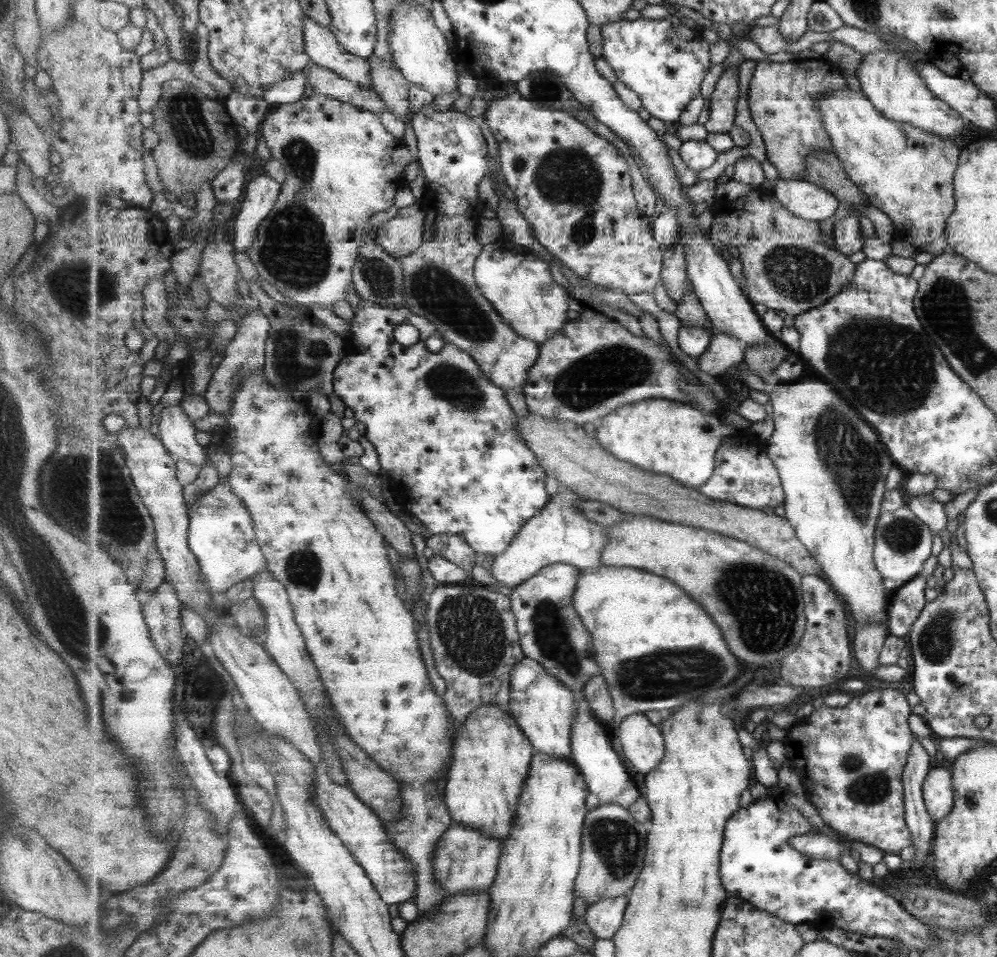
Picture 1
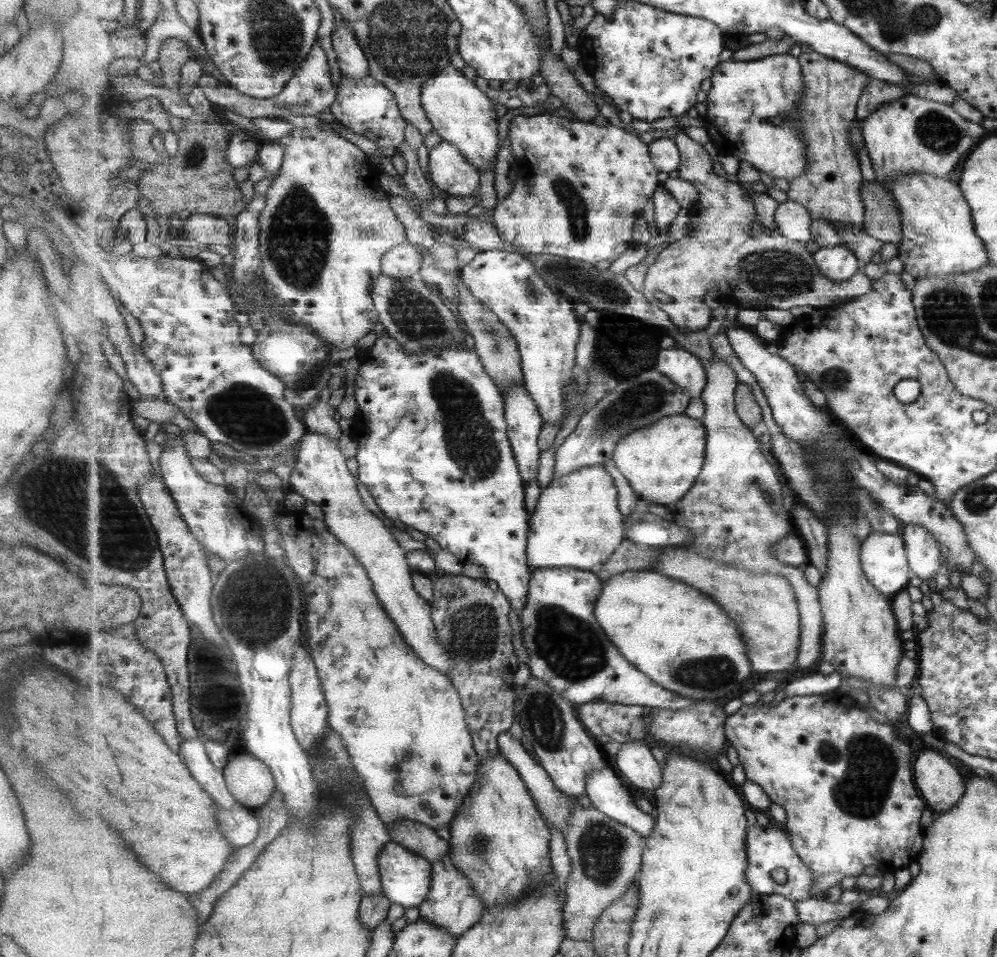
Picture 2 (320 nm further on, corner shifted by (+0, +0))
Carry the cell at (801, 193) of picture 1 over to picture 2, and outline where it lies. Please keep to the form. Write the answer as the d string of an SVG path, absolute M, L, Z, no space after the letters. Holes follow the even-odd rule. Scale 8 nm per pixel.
M789 198L776 210L776 223L783 236L807 244L811 240L813 216L808 208Z

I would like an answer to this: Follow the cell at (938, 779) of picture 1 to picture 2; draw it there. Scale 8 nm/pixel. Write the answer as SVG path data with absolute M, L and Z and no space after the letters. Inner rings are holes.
M928 748L921 749L913 763L916 787L930 810L941 813L960 802L965 783L955 766L951 766L941 754Z

